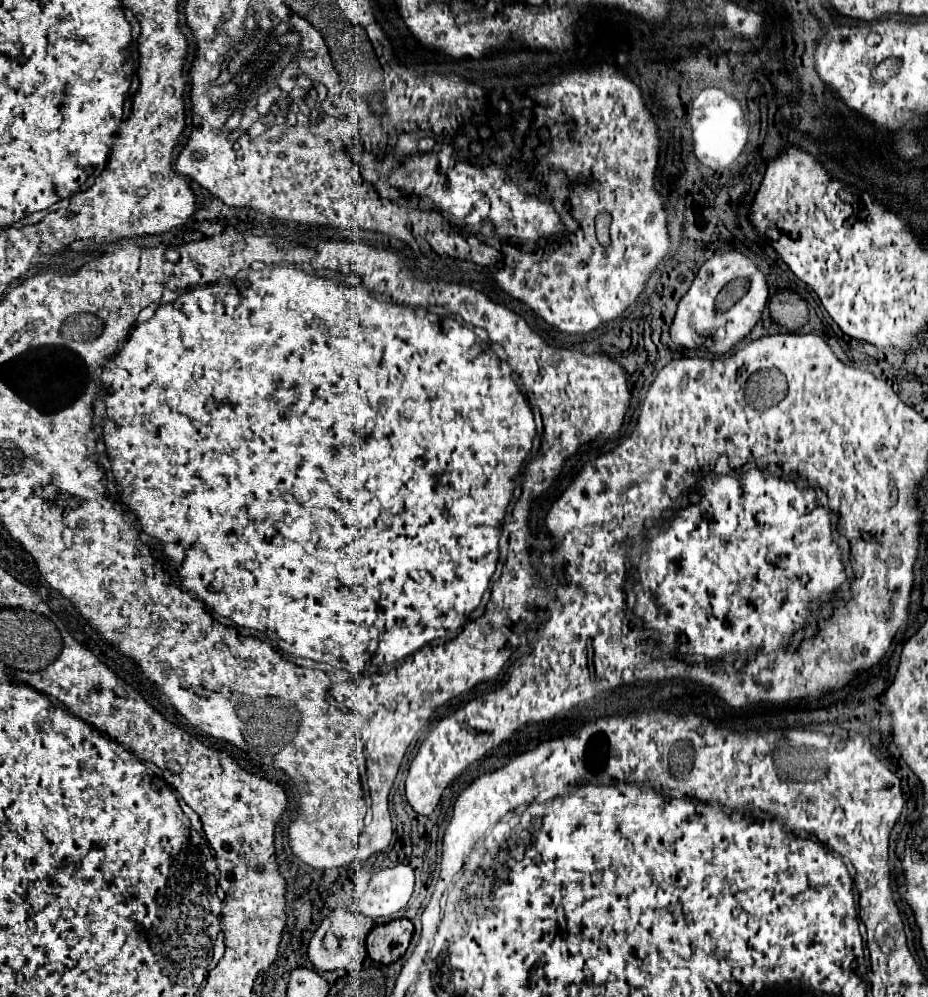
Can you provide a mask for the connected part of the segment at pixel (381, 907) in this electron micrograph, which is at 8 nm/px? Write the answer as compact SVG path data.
M399 864L373 872L369 886L361 898L361 912L373 920L389 920L397 916L413 894L413 868Z

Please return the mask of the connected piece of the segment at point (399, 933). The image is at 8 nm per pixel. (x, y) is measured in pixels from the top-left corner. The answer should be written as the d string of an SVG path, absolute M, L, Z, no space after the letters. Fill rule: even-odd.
M407 918L377 924L367 934L367 952L375 962L391 964L405 954L411 936L413 936L413 924Z

